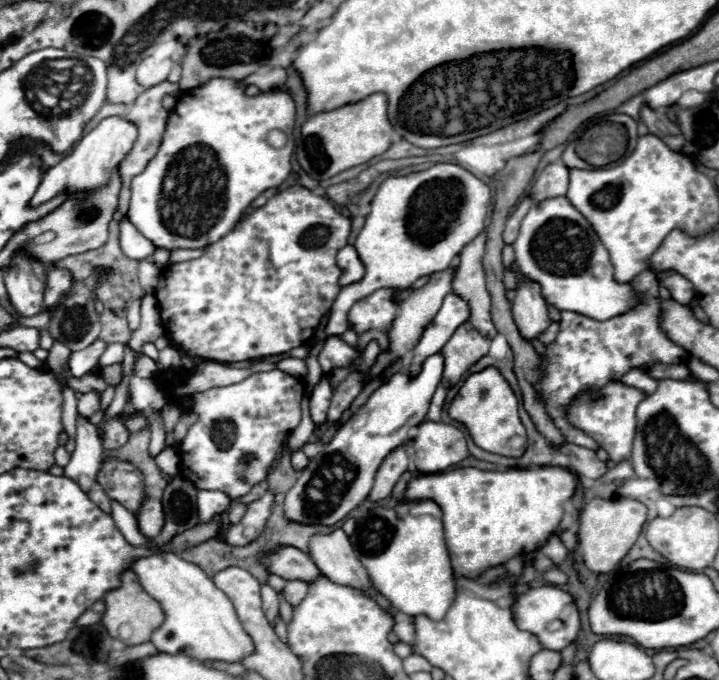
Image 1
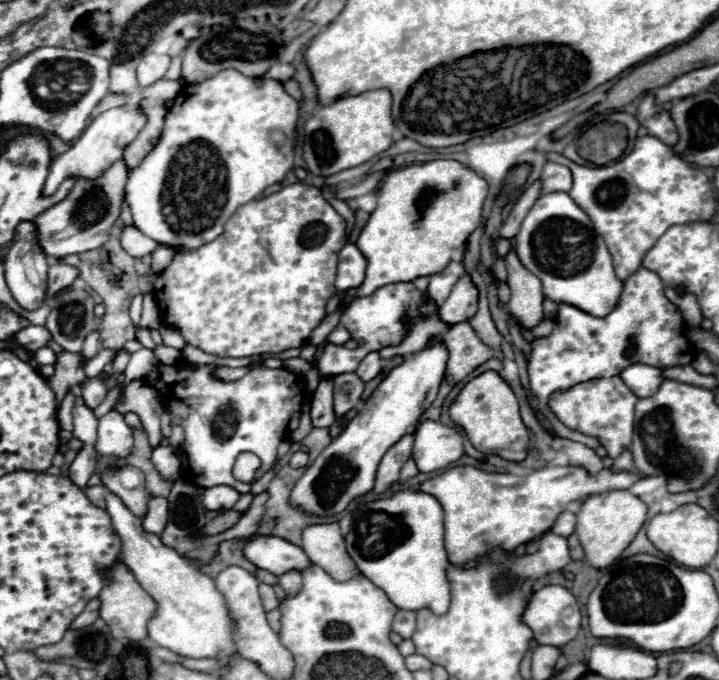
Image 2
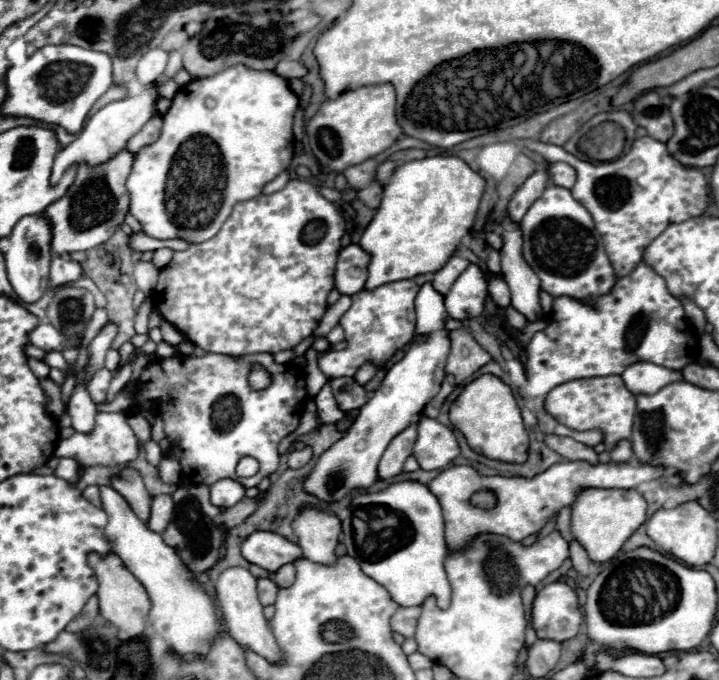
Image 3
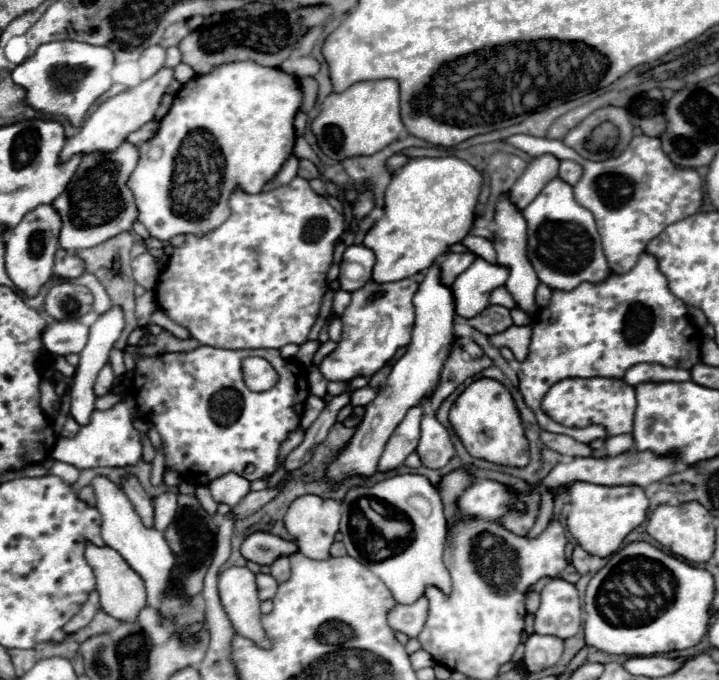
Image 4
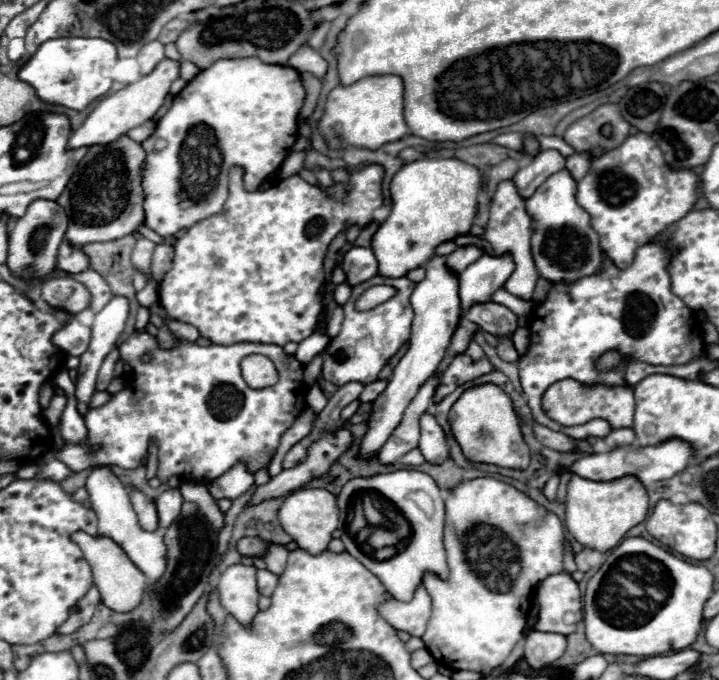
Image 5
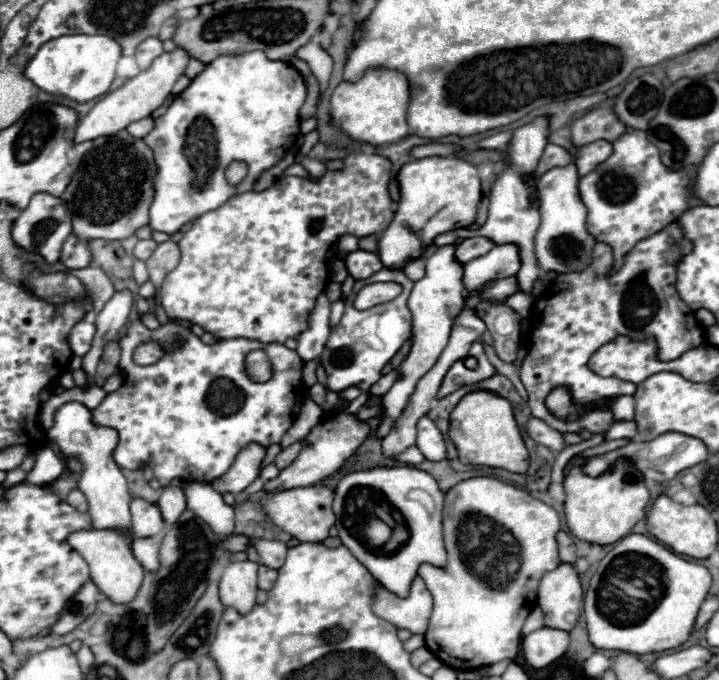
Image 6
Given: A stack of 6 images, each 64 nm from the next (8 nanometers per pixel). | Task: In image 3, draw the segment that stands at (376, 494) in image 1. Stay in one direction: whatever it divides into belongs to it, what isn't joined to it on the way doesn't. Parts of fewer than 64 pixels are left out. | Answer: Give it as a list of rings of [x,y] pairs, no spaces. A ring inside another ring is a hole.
[[[416,424],[408,426],[392,444],[386,448],[380,464],[378,464],[378,478],[380,480],[390,480],[402,472],[402,466],[406,458],[412,454],[412,446],[416,440]]]

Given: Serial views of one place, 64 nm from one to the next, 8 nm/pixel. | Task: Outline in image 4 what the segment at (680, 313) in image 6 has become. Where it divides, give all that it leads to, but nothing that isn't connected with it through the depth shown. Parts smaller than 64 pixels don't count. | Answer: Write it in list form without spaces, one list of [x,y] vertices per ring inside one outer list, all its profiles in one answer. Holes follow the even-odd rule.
[[[646,252],[640,256],[638,264],[628,274],[610,274],[610,278],[600,284],[580,284],[572,292],[552,292],[550,304],[542,308],[534,320],[530,352],[526,360],[520,364],[522,380],[518,390],[522,392],[528,408],[532,408],[532,412],[536,414],[536,420],[542,430],[566,434],[578,442],[590,444],[598,438],[606,438],[604,426],[568,428],[556,424],[540,408],[546,390],[564,378],[594,378],[594,376],[622,378],[632,364],[640,364],[640,362],[654,362],[654,364],[662,364],[670,368],[686,368],[686,370],[692,368],[692,364],[700,362],[700,336],[692,326],[686,304],[670,292],[664,274],[658,270],[656,258]]]

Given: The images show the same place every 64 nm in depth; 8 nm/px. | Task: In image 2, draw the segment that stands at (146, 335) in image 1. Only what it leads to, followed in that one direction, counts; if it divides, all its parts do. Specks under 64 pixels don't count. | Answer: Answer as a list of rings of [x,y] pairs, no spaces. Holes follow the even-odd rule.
[[[148,292],[144,294],[144,308],[142,308],[142,318],[138,322],[138,328],[146,328],[146,330],[158,330],[162,326],[162,320],[160,320],[160,310],[158,310],[158,304],[154,300],[154,294]]]

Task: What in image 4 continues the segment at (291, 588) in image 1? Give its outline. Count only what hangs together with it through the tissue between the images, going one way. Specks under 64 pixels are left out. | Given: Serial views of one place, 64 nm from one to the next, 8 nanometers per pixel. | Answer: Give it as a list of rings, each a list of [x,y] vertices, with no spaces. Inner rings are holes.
[[[278,558],[278,560],[270,566],[270,574],[274,576],[274,580],[276,580],[278,584],[286,582],[286,580],[290,578],[290,562],[288,562],[288,558]]]

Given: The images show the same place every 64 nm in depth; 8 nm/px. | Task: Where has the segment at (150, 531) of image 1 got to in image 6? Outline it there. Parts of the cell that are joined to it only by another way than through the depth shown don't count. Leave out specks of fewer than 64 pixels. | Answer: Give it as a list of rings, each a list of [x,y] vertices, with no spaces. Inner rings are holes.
[[[166,486],[162,490],[162,496],[158,500],[158,508],[162,512],[162,518],[166,524],[174,524],[180,516],[180,512],[184,512],[186,508],[186,498],[182,488],[178,486]]]

